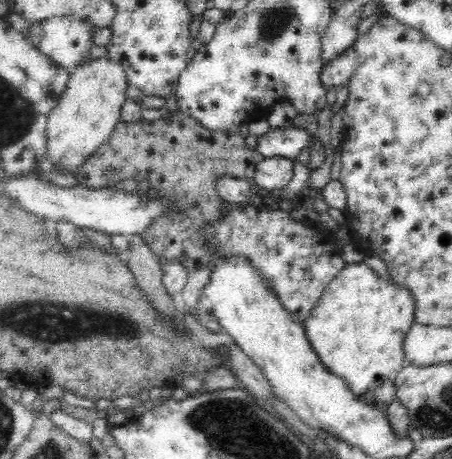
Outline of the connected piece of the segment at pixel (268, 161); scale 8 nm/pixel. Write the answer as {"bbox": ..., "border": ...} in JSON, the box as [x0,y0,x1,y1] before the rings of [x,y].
{"bbox":[253,157,292,191],"border":[[[274,157],[259,159],[253,176],[261,189],[272,191],[284,189],[292,179],[292,159]]]}

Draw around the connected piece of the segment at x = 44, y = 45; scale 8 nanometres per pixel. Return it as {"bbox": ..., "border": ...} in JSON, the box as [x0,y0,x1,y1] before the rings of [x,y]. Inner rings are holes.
{"bbox":[29,17,94,71],"border":[[[54,17],[32,23],[29,41],[54,64],[70,71],[92,48],[94,28],[90,21],[76,17]]]}

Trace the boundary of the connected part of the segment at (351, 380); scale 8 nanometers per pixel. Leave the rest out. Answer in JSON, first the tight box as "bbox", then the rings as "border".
{"bbox":[302,263,415,398],"border":[[[365,263],[345,265],[342,270],[325,286],[317,304],[313,307],[308,319],[302,322],[308,343],[326,371],[344,380],[346,387],[359,398],[368,390],[374,391],[402,368],[404,351],[402,342],[410,330],[415,317],[415,303],[412,293],[406,287],[394,285],[389,277],[378,277]]]}

